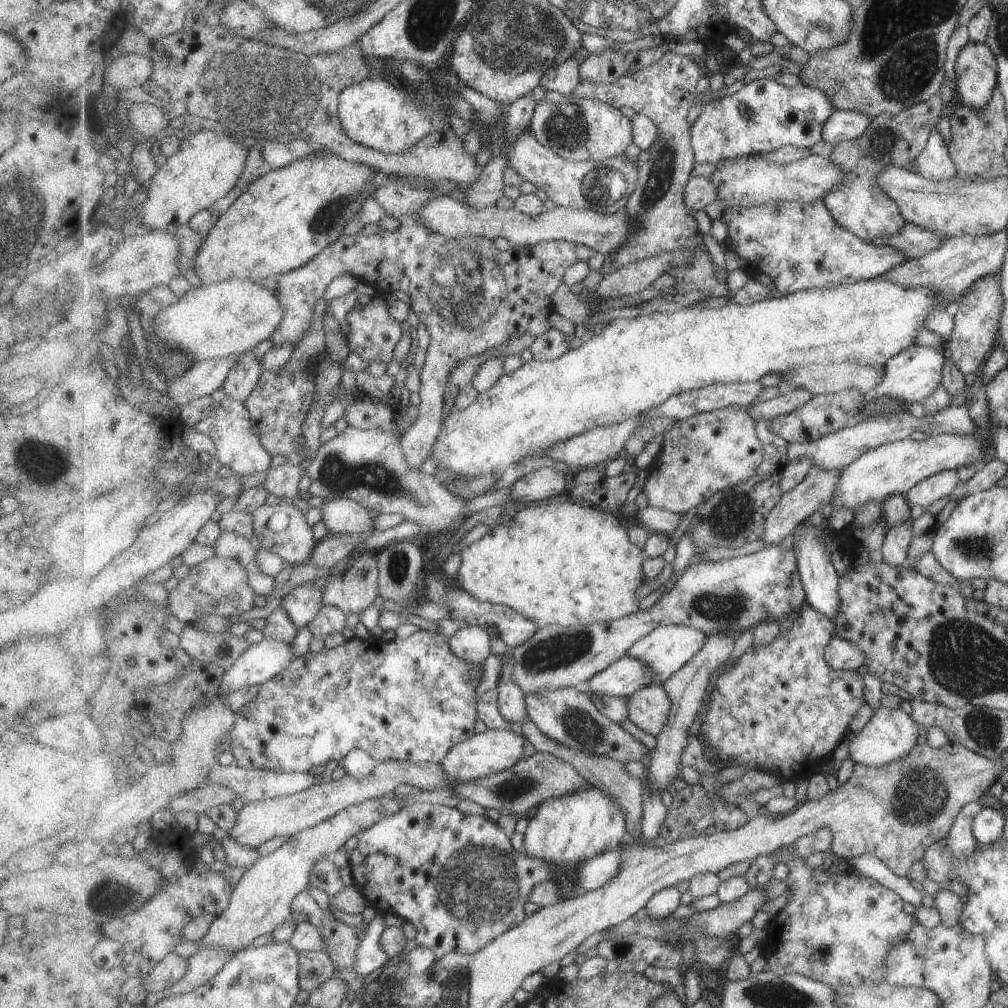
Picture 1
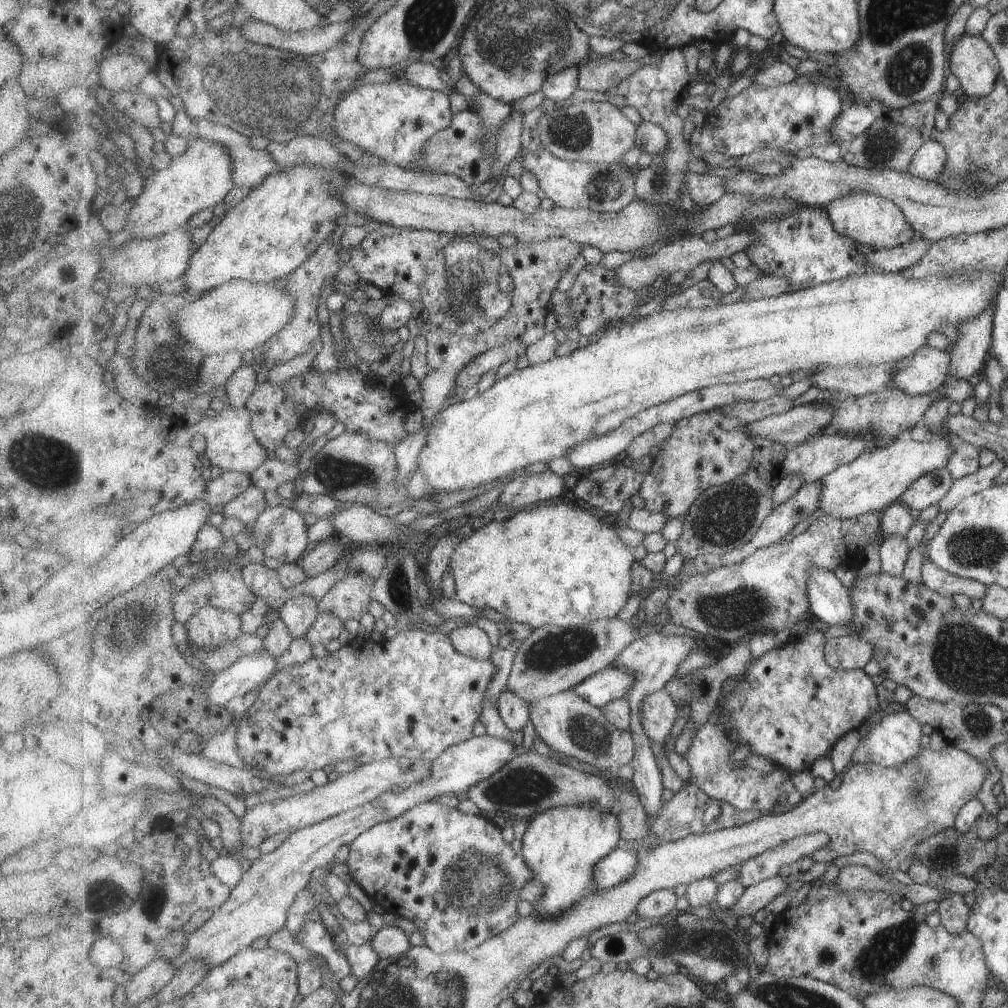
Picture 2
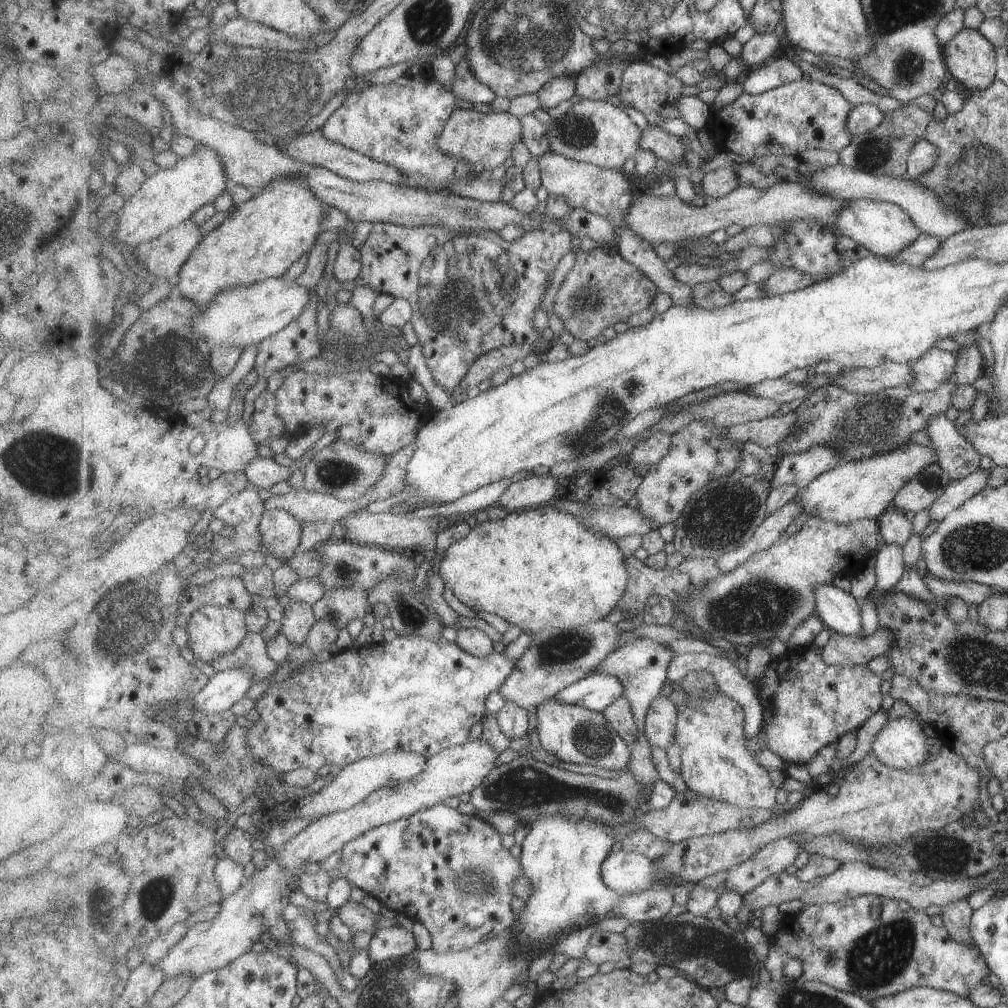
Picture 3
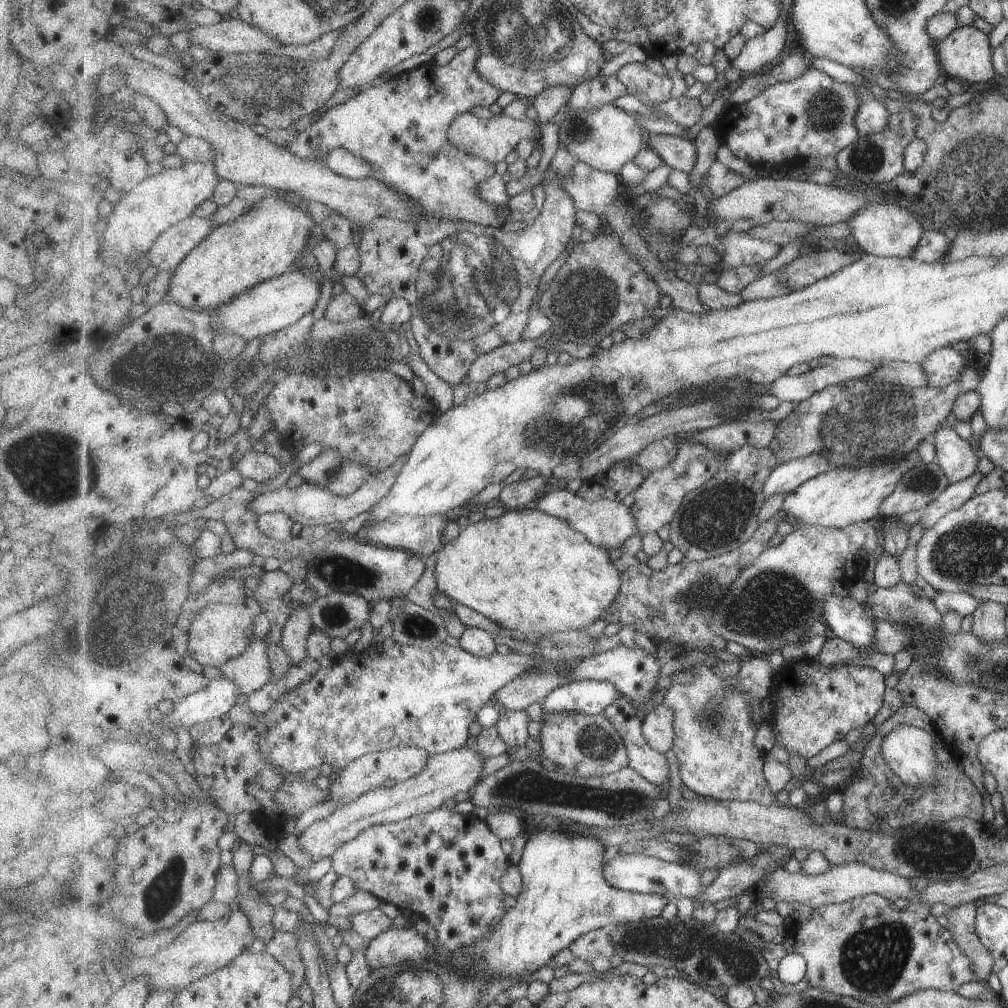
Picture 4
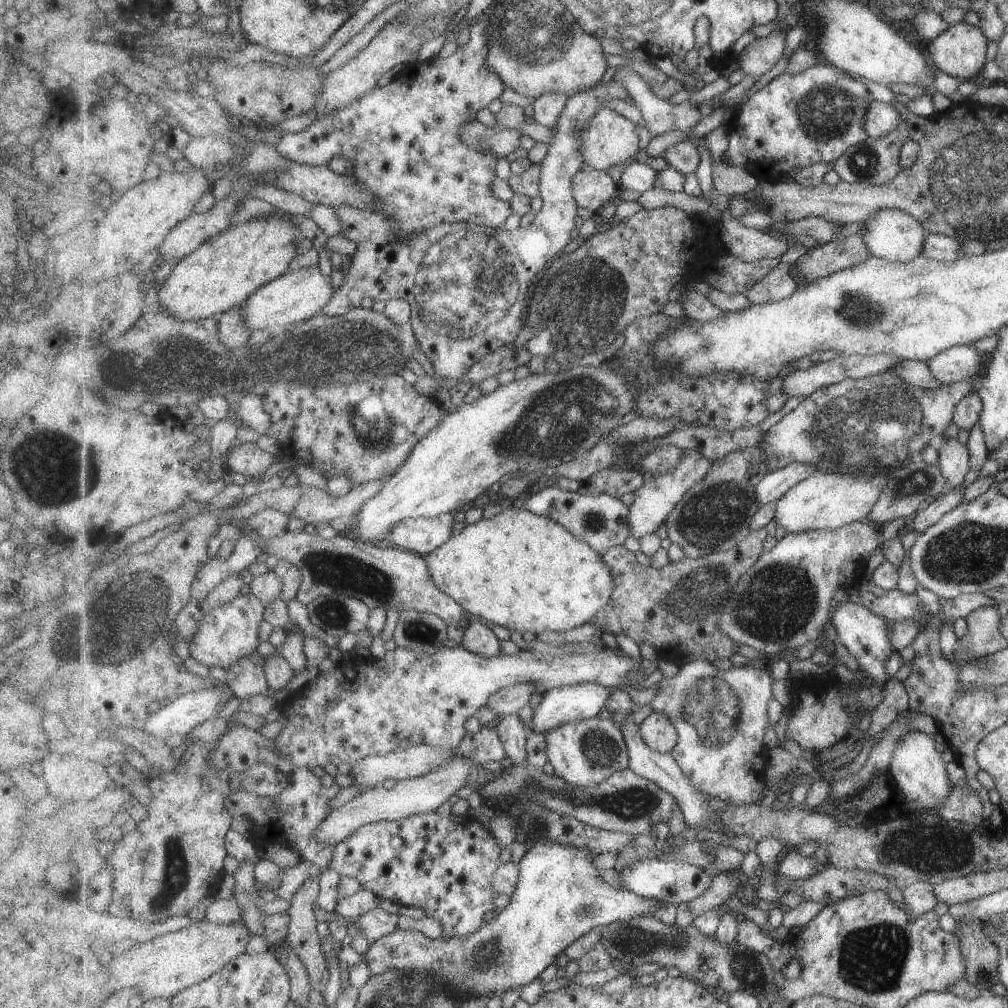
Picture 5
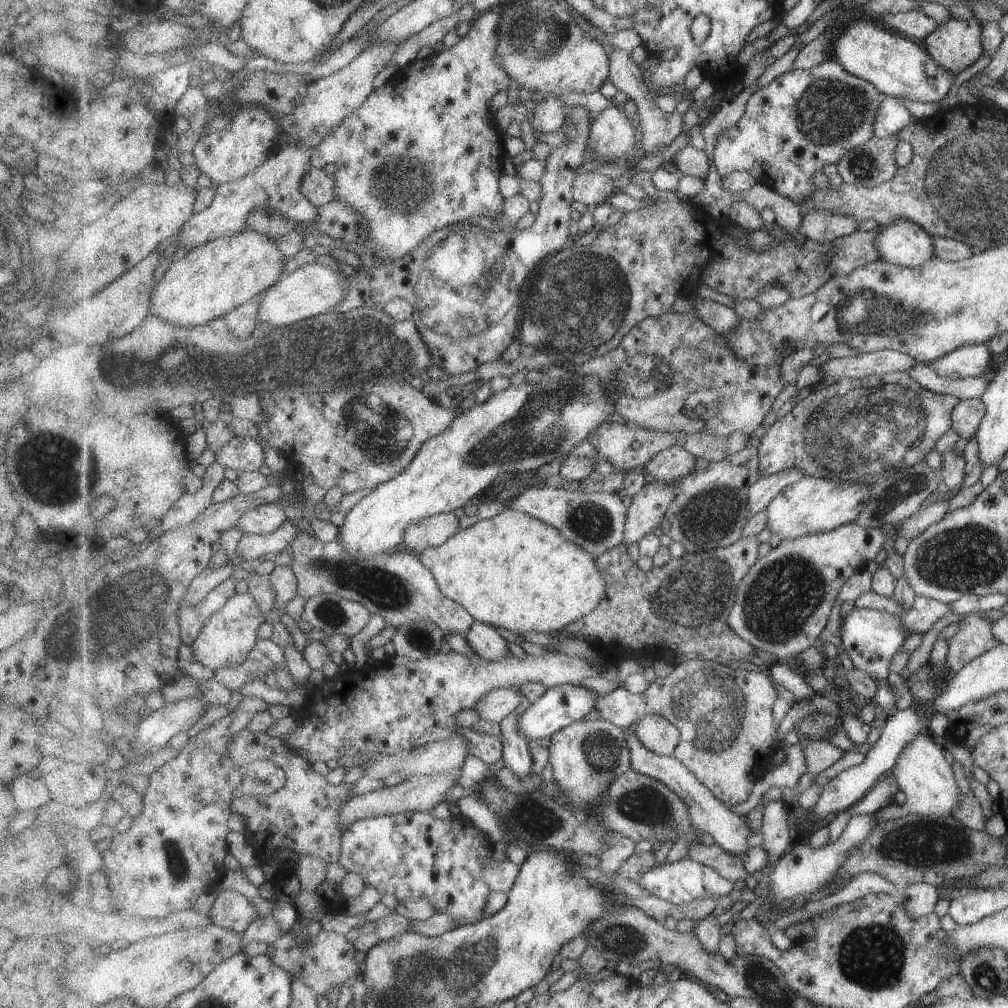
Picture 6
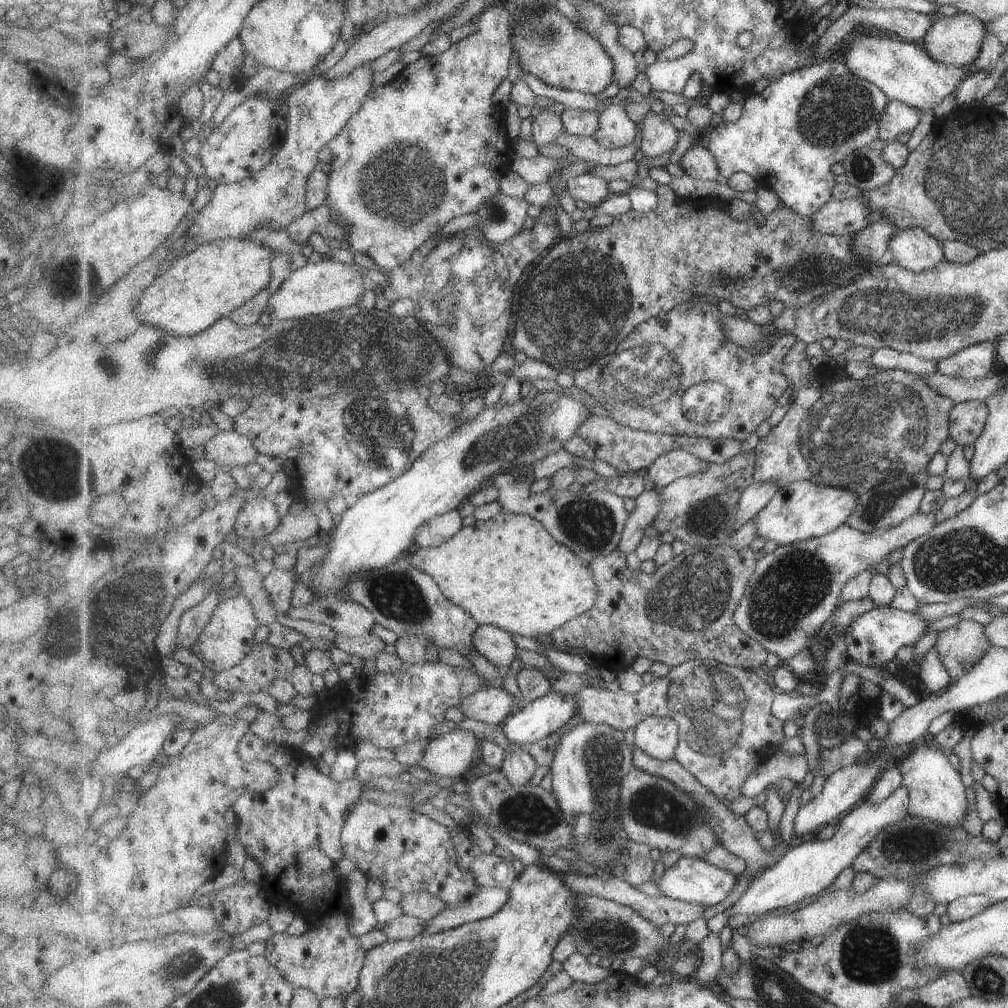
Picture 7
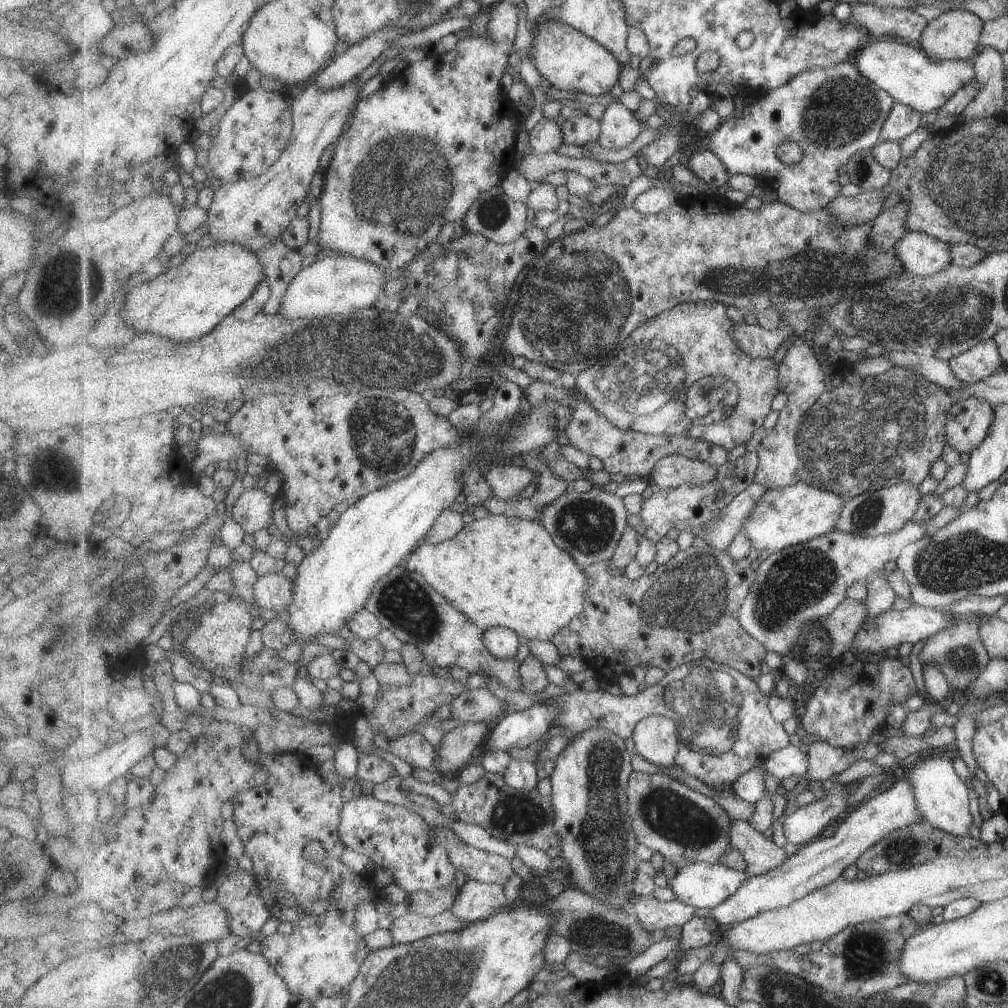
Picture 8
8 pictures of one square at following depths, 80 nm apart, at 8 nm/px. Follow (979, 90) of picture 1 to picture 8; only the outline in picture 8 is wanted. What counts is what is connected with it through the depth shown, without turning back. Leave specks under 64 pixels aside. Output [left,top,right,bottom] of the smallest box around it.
[917,9,981,61]

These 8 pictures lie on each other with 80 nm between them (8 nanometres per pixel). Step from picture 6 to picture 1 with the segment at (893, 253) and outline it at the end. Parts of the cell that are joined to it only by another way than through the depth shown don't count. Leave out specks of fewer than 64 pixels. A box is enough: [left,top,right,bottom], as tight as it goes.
[824,139,904,243]

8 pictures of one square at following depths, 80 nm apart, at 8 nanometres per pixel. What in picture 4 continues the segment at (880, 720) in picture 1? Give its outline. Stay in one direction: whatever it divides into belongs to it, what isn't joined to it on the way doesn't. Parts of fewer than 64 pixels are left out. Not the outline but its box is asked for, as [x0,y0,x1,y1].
[882,724,938,787]

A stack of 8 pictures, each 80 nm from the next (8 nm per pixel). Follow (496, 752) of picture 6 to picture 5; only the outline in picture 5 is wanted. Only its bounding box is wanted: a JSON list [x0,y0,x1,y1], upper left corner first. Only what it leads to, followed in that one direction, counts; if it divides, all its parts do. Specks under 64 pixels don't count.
[459,727,508,765]

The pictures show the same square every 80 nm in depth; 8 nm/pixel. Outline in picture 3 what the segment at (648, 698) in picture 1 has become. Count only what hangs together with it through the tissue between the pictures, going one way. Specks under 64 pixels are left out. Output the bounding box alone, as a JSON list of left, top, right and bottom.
[646,696,678,749]

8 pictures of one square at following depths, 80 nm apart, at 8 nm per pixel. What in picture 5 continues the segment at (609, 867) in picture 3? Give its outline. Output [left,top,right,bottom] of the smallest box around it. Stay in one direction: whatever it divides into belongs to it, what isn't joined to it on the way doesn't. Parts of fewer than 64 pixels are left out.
[614,859,713,905]

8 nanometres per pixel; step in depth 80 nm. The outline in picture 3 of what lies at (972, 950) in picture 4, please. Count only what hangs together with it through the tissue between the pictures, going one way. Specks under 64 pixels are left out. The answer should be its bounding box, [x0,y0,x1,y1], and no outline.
[939,899,977,949]

